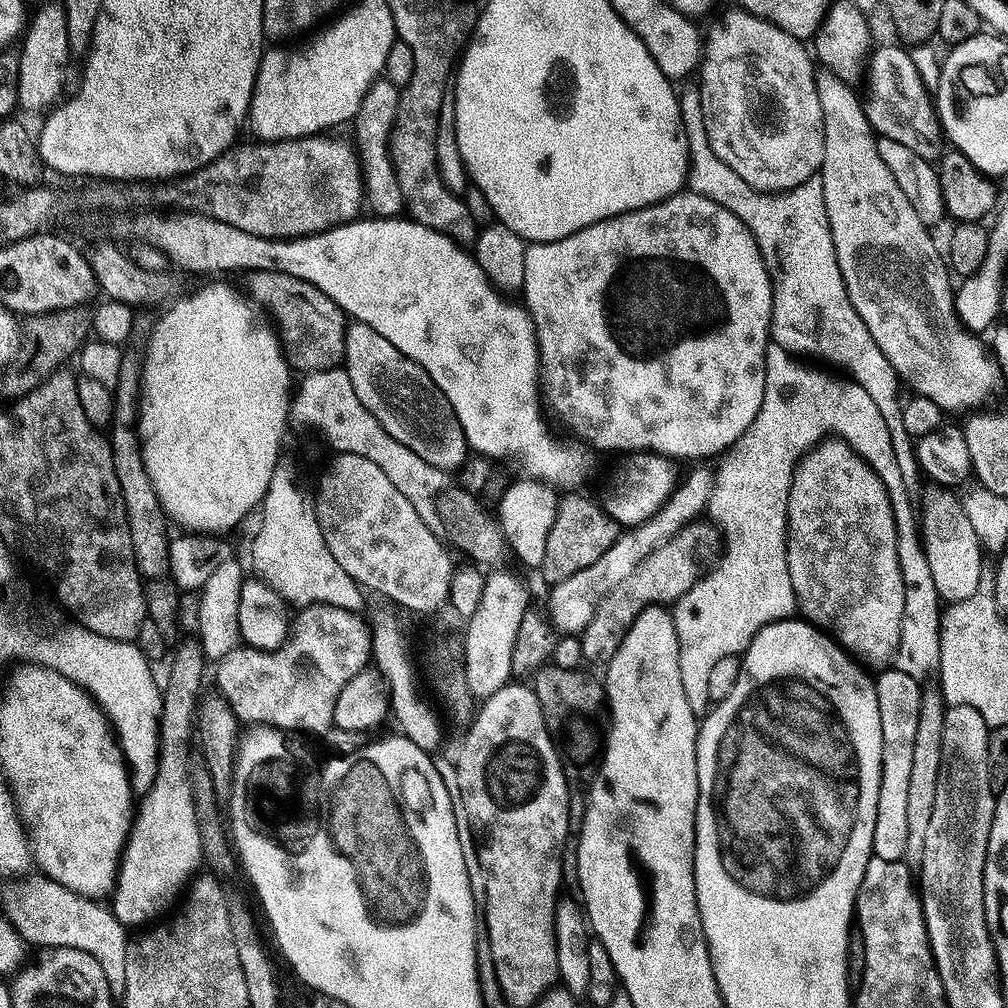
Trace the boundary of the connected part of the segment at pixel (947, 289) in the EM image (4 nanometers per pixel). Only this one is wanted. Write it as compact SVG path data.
M827 70L817 71L816 89L824 127L824 165L818 175L826 198L826 218L833 233L838 270L858 318L862 318L866 330L870 330L870 338L878 342L878 350L886 354L897 377L912 383L911 391L915 395L938 402L948 414L968 414L987 405L984 403L1002 382L1000 365L985 341L983 344L977 333L965 328L956 315L954 280L945 257L941 249L940 252L936 249L930 228L918 218L917 211L910 206L909 199L879 157L877 137L864 112L861 97L856 97L857 89Z

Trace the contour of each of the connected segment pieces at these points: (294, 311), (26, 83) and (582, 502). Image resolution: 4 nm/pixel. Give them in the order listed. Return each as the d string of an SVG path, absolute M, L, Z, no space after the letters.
M250 272L246 280L247 295L270 317L274 331L280 337L284 359L297 373L321 372L335 368L343 361L346 317L333 300L318 290L318 286L281 272Z
M52 2L42 5L33 16L31 13L22 33L23 40L24 45L18 48L16 62L16 103L28 112L43 113L61 99L60 91L64 88L64 75L68 72L70 49L64 7L59 2Z
M564 494L559 497L557 513L550 534L546 537L546 554L538 567L539 574L544 575L545 585L551 586L570 578L570 574L578 574L578 570L586 570L586 566L594 566L610 546L620 536L621 525L608 515L599 503L596 504L588 496L580 494Z

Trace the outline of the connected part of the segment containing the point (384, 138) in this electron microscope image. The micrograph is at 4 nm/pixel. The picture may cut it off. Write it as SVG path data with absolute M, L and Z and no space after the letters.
M381 78L375 80L362 98L362 106L354 121L356 153L360 155L360 172L364 175L364 198L366 208L376 218L396 218L405 211L402 187L399 186L389 144L392 141L392 127L396 125L400 88L394 82Z

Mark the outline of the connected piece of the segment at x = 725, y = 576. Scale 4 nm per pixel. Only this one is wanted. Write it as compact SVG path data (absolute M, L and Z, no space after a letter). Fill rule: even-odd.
M766 350L766 386L762 406L754 422L750 422L746 434L742 434L740 443L728 449L719 461L720 469L715 469L714 472L714 483L706 512L707 515L712 515L711 523L719 533L724 534L724 553L705 576L703 573L696 584L682 594L675 602L672 612L672 621L678 634L682 690L686 692L686 702L690 702L690 710L697 714L709 711L708 679L711 678L712 671L727 656L732 656L735 652L736 655L743 653L760 628L779 620L787 620L797 611L796 598L790 594L788 583L788 491L792 485L792 469L815 444L828 437L839 438L848 443L875 470L882 486L886 486L892 503L898 551L901 554L919 553L922 548L914 500L908 495L902 482L902 470L898 470L898 458L894 458L894 446L890 442L890 430L886 426L886 418L882 418L882 410L874 406L874 398L870 398L870 394L866 394L866 390L862 390L862 386L858 386L853 380L841 378L831 371L819 372L811 366L816 367L797 358L793 353L789 352L784 356L784 360L780 360L776 352Z

